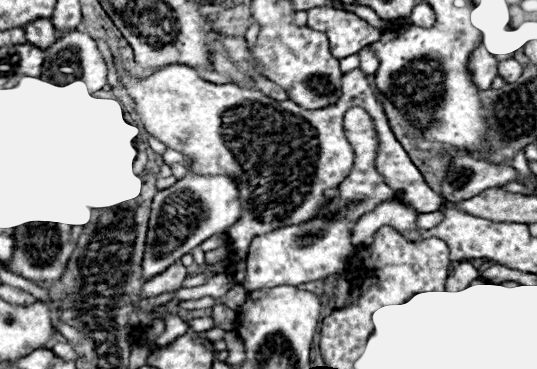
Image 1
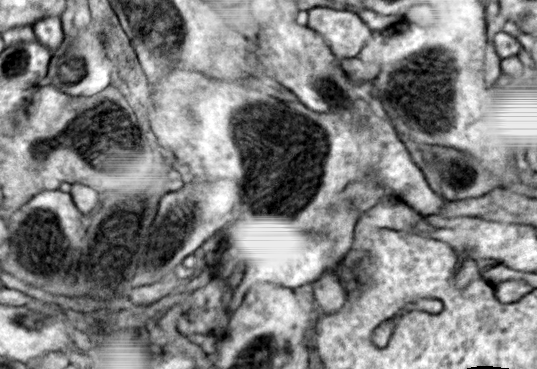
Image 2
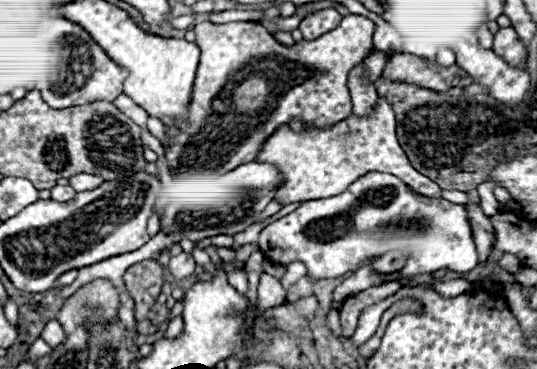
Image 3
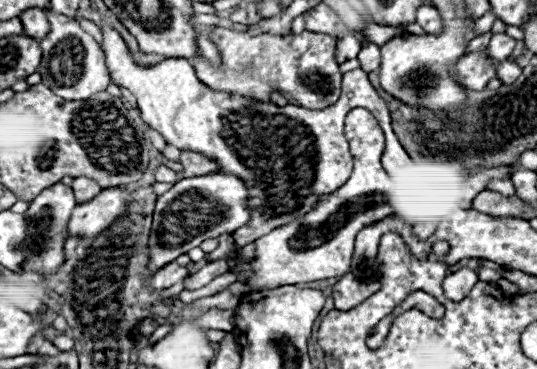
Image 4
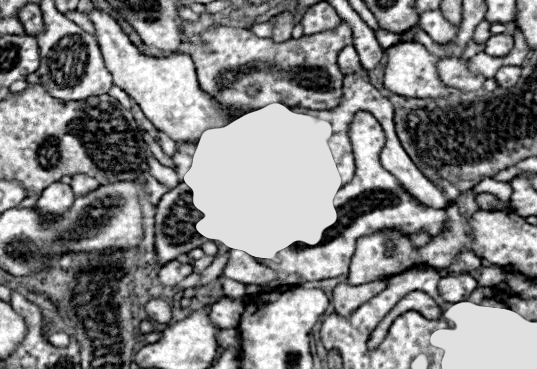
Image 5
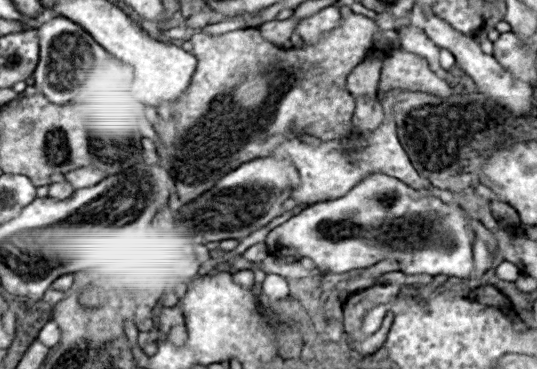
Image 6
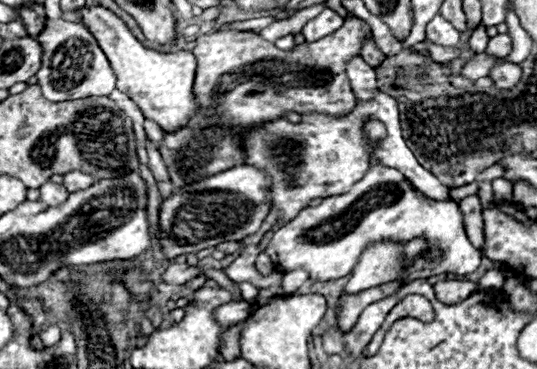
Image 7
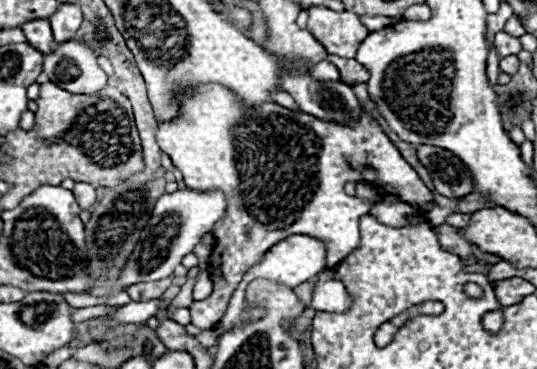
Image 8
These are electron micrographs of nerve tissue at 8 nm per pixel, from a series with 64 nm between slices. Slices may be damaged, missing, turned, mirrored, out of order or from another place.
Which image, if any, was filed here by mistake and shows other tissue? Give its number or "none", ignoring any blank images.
none

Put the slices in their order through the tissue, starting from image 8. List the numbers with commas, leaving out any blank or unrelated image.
8, 2, 1, 4, 5, 7, 3, 6

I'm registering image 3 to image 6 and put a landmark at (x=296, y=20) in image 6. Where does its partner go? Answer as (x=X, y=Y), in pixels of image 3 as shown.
(x=298, y=19)

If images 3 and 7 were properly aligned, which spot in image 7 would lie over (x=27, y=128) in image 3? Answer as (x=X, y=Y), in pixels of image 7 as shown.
(x=22, y=121)

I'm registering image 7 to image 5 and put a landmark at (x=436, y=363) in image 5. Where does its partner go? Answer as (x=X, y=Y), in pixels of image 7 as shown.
(x=432, y=367)

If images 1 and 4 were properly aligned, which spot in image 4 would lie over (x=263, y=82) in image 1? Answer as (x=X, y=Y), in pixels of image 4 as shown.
(x=264, y=83)

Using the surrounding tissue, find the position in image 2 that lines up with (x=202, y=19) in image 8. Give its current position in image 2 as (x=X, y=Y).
(x=200, y=18)

